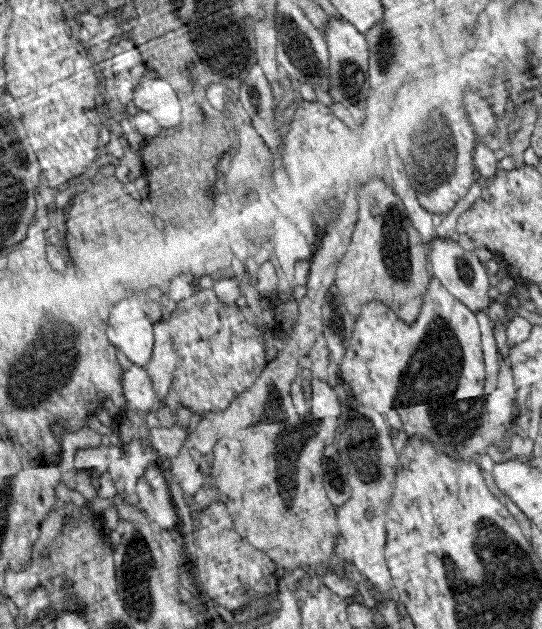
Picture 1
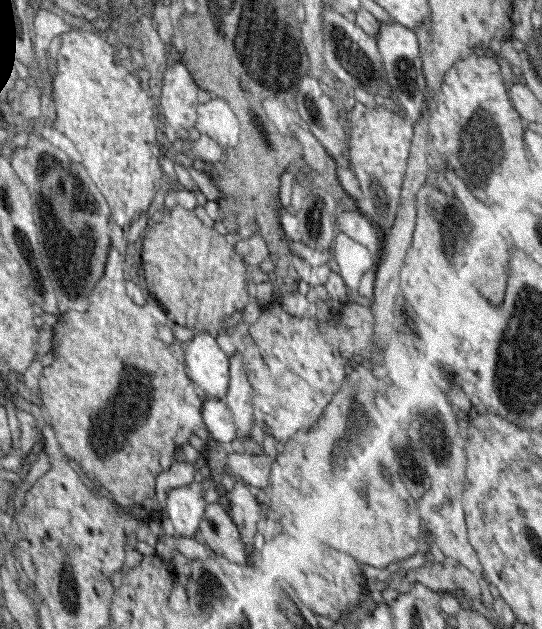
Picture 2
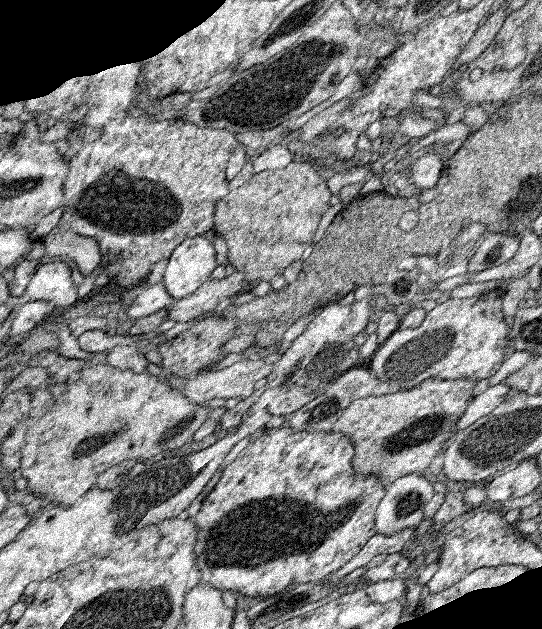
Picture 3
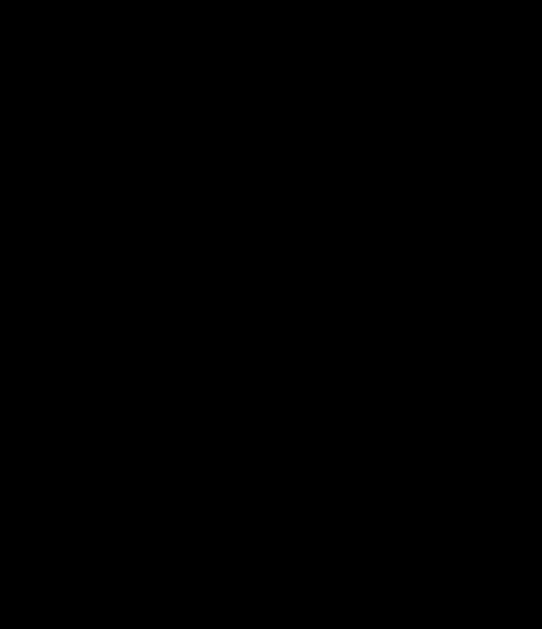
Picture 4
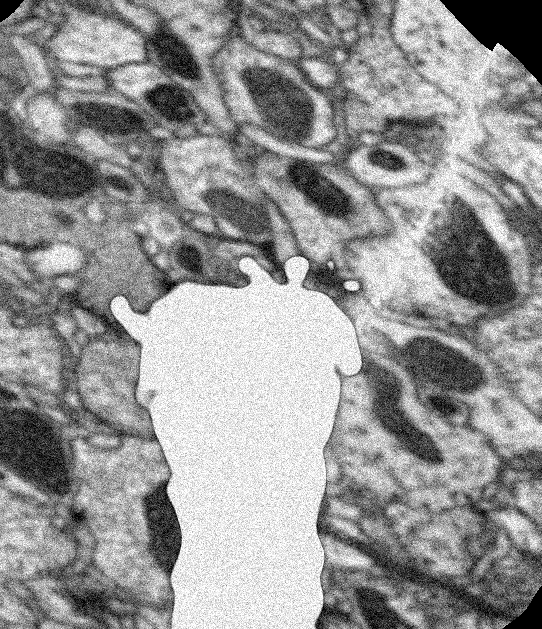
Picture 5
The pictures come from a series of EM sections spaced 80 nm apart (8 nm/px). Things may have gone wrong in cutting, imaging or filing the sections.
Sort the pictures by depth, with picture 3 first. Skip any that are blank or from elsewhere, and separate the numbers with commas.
3, 5, 1, 2

